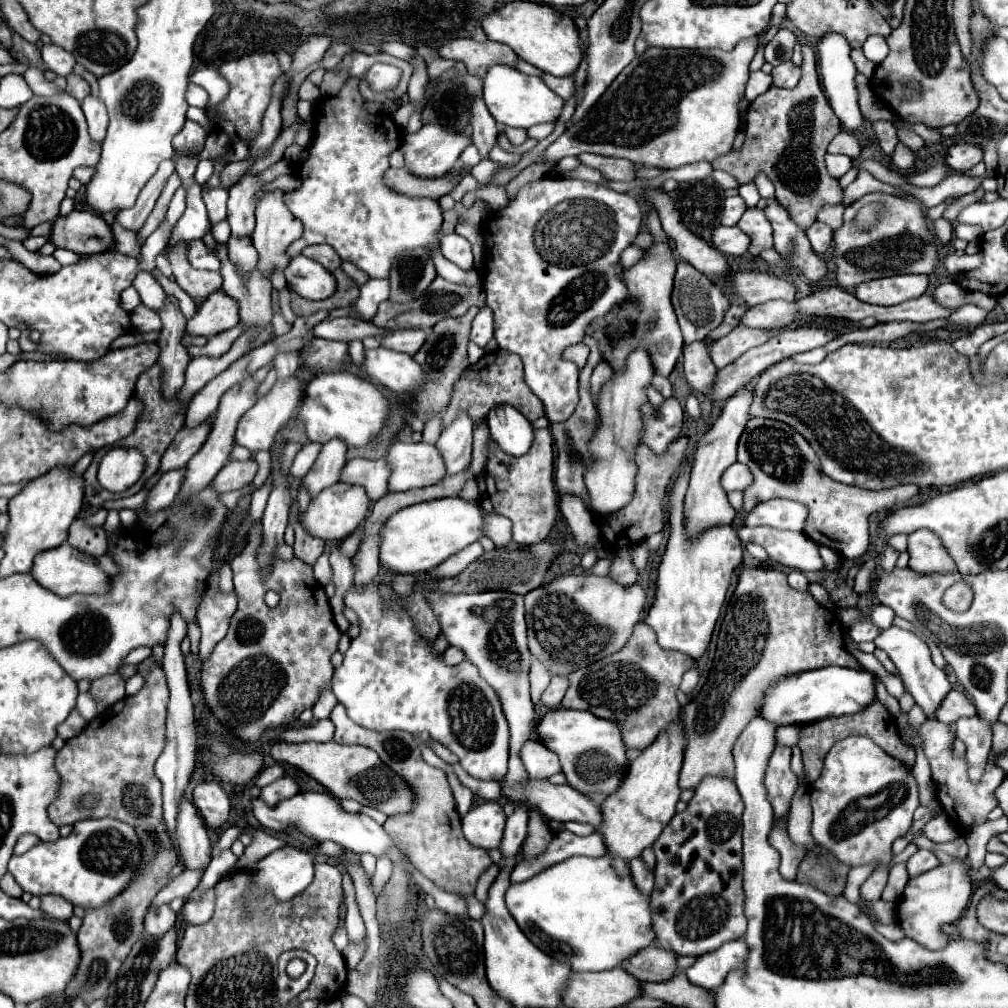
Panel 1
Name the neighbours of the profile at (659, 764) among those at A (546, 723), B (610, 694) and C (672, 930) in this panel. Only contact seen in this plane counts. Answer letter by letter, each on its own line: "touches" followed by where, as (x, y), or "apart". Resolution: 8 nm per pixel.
A: touches (620, 781)
B: touches (658, 736)
C: touches (662, 830)

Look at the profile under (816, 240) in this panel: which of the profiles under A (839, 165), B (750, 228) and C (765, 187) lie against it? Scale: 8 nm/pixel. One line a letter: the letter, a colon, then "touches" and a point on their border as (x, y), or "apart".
A: apart
B: apart
C: apart

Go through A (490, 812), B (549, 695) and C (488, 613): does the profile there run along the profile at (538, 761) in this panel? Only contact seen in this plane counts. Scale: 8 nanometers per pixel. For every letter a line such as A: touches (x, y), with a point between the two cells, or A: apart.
A: apart
B: apart
C: touches (520, 758)

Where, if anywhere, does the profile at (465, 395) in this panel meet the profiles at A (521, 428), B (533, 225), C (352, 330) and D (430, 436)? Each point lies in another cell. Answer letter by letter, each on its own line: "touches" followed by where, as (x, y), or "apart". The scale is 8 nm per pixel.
A: touches (514, 408)
B: touches (524, 379)
C: apart
D: touches (441, 419)

